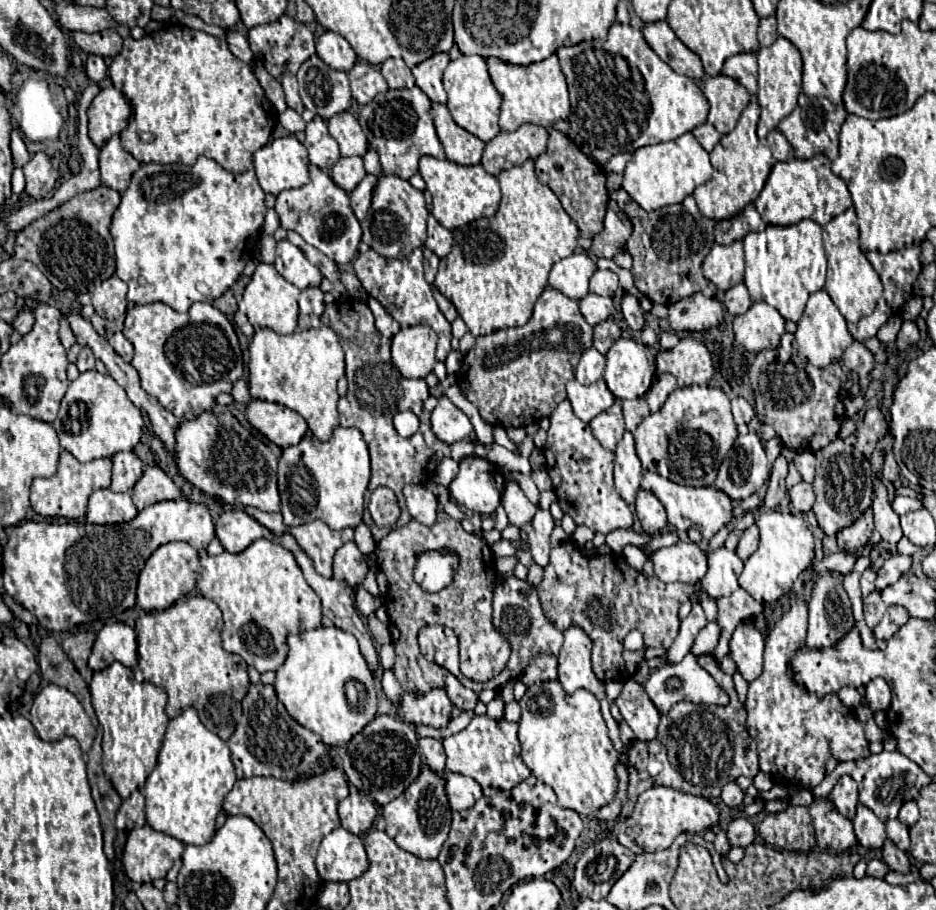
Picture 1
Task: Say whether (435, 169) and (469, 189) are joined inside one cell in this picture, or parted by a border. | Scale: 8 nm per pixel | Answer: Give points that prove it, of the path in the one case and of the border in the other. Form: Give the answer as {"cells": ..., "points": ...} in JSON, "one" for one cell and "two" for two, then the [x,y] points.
{"cells":"one","points":[[456,178],[466,184]]}

